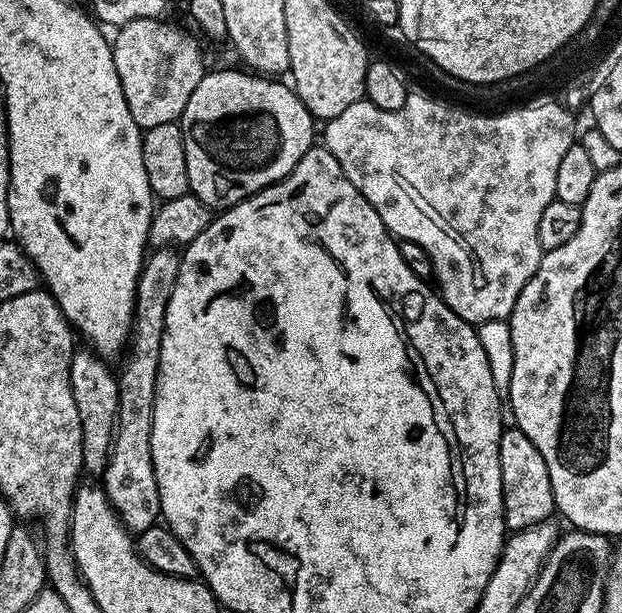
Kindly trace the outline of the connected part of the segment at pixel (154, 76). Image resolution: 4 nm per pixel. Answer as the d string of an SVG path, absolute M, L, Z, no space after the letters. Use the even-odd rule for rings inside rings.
M163 19L129 21L114 35L111 52L133 121L141 129L176 122L205 74L203 51L195 44L196 36L182 35Z

